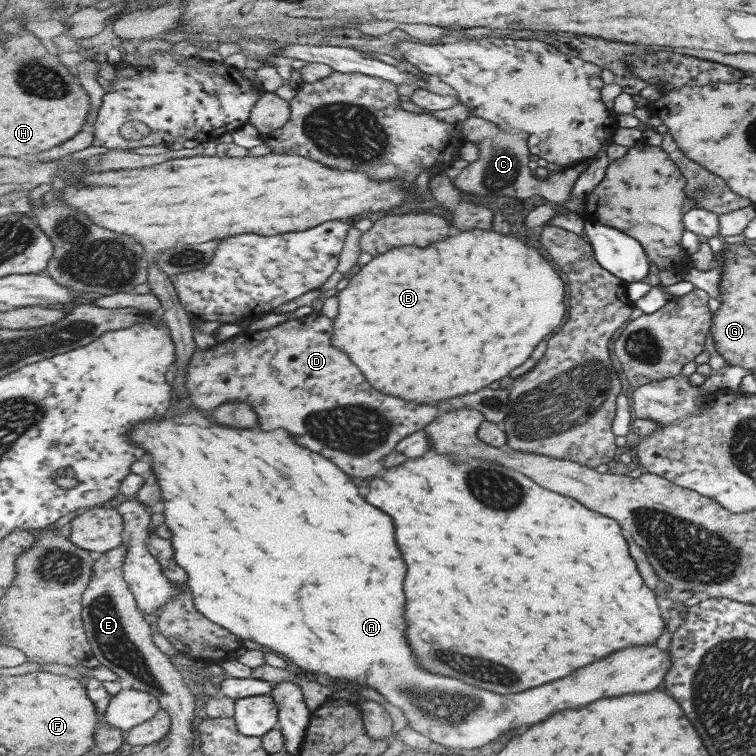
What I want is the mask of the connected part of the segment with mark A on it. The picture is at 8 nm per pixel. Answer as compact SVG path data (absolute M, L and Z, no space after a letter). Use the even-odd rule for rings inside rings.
M191 410L191 412L179 414L175 418L161 420L157 424L155 422L153 424L141 424L139 428L135 428L135 442L143 444L143 448L147 448L146 452L153 456L151 471L155 470L153 474L157 475L163 489L160 507L165 516L165 524L172 532L171 540L176 552L175 558L190 575L188 585L199 613L202 613L208 620L227 628L237 636L242 636L243 641L253 641L254 644L280 653L297 670L303 669L304 672L309 674L327 674L333 680L348 681L357 687L374 688L387 700L388 704L402 709L407 718L408 726L421 734L425 734L433 742L443 744L449 750L473 750L473 748L477 750L477 748L487 746L489 742L495 742L497 738L501 738L503 734L507 734L511 730L531 728L533 724L545 722L547 718L551 718L559 710L567 710L567 708L579 710L579 708L585 708L585 706L589 706L589 704L593 704L593 702L597 702L601 698L653 691L659 686L659 682L665 679L667 669L670 667L669 650L661 652L656 644L641 646L641 648L637 648L637 646L635 648L625 648L621 652L615 652L615 656L611 656L607 660L599 660L599 662L595 662L595 664L591 664L587 668L579 668L579 672L575 672L575 676L567 676L567 680L557 680L557 682L551 682L547 686L527 690L523 694L505 694L505 696L497 694L495 696L493 692L471 686L471 684L467 684L463 680L427 672L425 668L419 666L419 662L415 658L415 652L413 652L413 648L409 646L409 640L407 640L407 626L409 624L405 620L405 592L403 592L403 584L405 584L405 576L407 576L407 564L405 564L403 554L401 554L401 550L397 546L393 518L389 514L385 514L383 510L375 508L373 504L369 504L359 494L359 488L353 482L353 478L338 464L335 464L333 460L329 460L326 456L317 454L317 452L311 452L309 448L303 448L303 446L295 444L295 440L289 436L286 428L278 428L275 432L255 432L255 430L241 430L241 428L225 428L225 426L213 424L209 418L205 418L205 414L201 410ZM421 700L427 702L425 708L429 708L429 702L441 705L433 718L429 718L429 720L425 718L425 712L417 706L417 702L421 702Z

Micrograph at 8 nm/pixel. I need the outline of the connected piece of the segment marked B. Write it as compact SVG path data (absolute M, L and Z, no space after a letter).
M473 230L473 232L455 231L451 238L439 241L439 244L431 245L431 248L419 248L417 246L403 246L392 249L381 256L373 257L365 266L361 267L347 284L347 286L336 295L338 300L338 315L334 318L334 336L332 344L339 350L344 350L359 368L363 368L363 374L375 388L383 394L399 396L409 402L438 406L442 400L449 400L464 394L479 392L500 381L522 364L529 360L537 344L545 340L547 334L555 332L565 316L567 316L567 284L559 276L559 272L539 254L541 250L535 250L533 246L527 246L523 240L514 237L514 234L497 234L487 230Z

